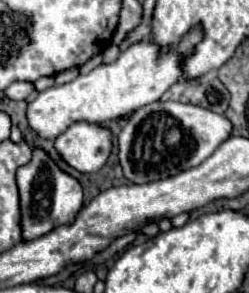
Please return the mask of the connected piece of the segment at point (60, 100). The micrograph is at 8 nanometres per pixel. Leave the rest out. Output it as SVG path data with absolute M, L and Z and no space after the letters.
M194 27L188 35L182 37L176 49L160 55L158 47L144 39L140 43L130 45L126 51L120 53L120 57L110 65L100 65L88 75L78 75L72 83L50 87L38 97L28 103L26 119L28 125L42 137L42 139L56 139L62 131L66 131L72 123L86 121L94 125L102 125L110 119L116 119L120 115L132 113L140 109L142 105L150 105L160 99L160 95L174 85L182 77L180 59L188 53L192 53L194 45L202 39L202 29Z

